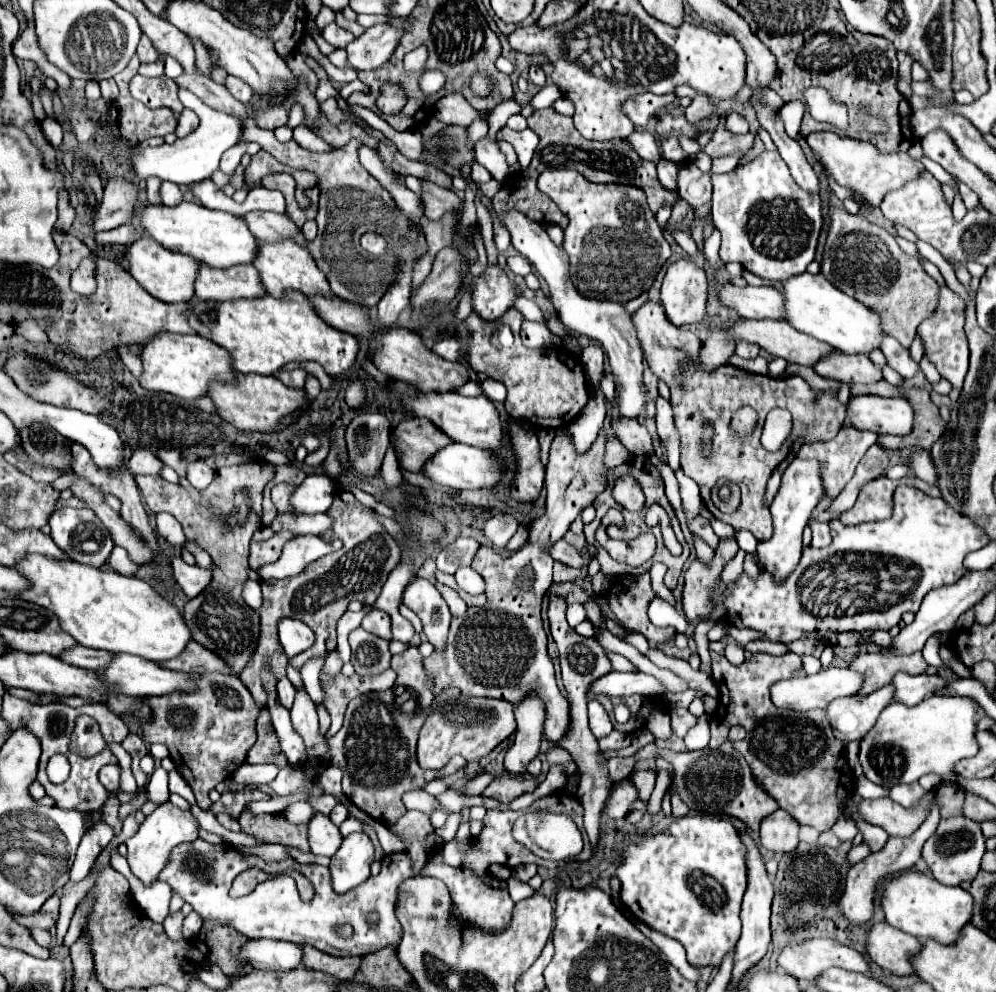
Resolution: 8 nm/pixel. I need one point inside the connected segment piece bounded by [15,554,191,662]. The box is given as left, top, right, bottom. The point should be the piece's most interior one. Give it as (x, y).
(101, 609)

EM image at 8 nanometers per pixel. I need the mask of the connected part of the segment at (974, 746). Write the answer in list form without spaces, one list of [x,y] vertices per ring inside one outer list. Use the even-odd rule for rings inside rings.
[[[935,694],[927,700],[923,700],[917,706],[905,706],[901,702],[893,702],[889,704],[875,728],[861,740],[861,752],[859,752],[859,760],[861,766],[865,770],[865,776],[885,788],[891,788],[895,784],[913,784],[917,782],[921,776],[925,774],[937,774],[937,776],[947,776],[947,774],[955,774],[955,764],[963,758],[971,758],[979,752],[979,744],[975,740],[975,732],[977,732],[977,710],[979,704],[973,698],[967,696],[941,696]]]

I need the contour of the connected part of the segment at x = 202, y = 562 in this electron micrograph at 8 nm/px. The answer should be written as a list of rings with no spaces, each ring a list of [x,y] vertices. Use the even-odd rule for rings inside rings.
[[[185,544],[185,548],[195,556],[195,560],[197,560],[197,566],[201,566],[201,568],[213,568],[215,566],[215,562],[213,562],[213,558],[203,550],[203,548],[199,548],[199,546],[195,546],[195,544]]]

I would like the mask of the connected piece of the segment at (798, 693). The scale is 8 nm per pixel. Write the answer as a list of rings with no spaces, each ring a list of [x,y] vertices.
[[[827,668],[821,670],[813,676],[803,676],[803,678],[789,678],[781,680],[771,686],[771,700],[777,708],[789,708],[789,710],[811,710],[811,708],[825,708],[831,700],[841,698],[841,696],[851,696],[859,692],[863,686],[863,676],[851,668]]]

